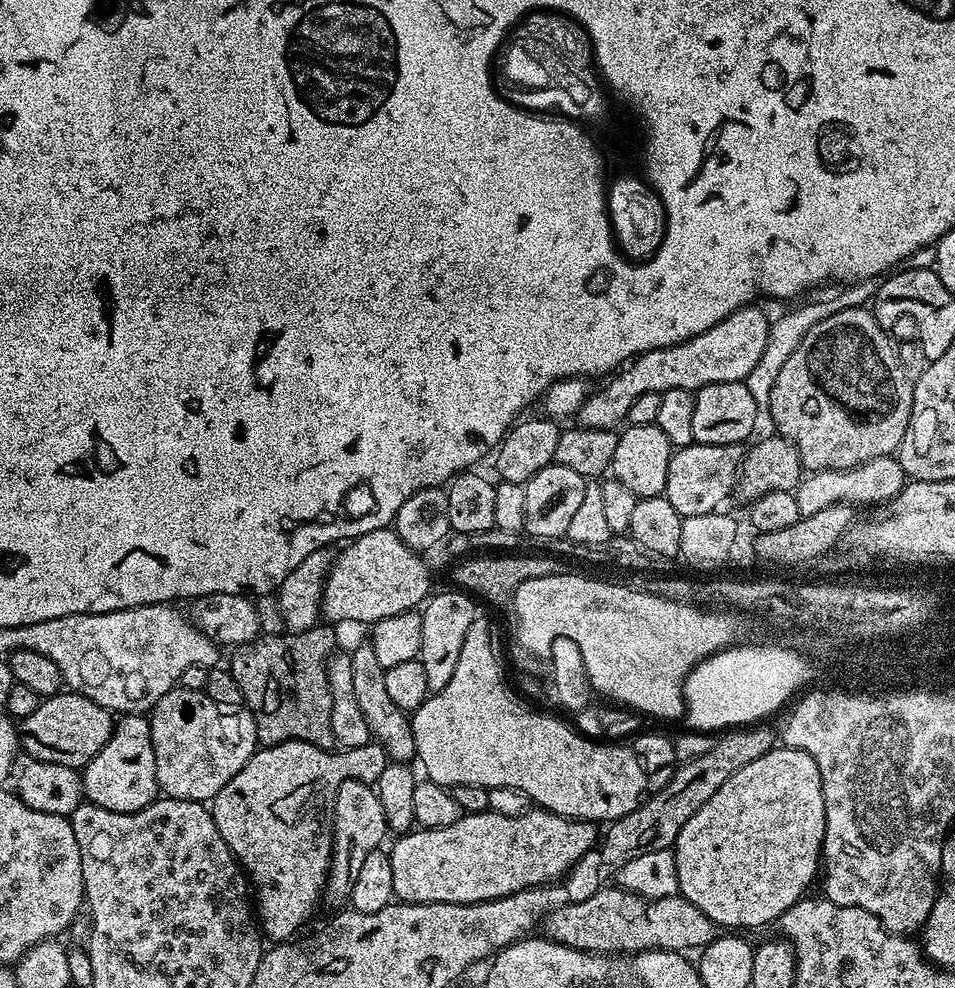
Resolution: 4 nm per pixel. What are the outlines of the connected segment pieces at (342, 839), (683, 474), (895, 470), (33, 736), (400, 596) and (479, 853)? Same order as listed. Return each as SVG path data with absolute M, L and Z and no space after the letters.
M348 780L342 782L335 792L335 808L332 812L332 861L329 866L326 892L336 900L347 901L352 894L352 883L358 878L358 869L362 867L362 858L366 858L375 848L385 842L384 835L390 829L382 802L375 787L370 784Z
M691 443L677 448L670 458L670 470L666 470L666 486L663 496L670 506L678 510L681 518L694 514L710 514L721 507L728 495L733 495L740 469L744 463L746 448L744 444L710 446Z
M895 455L870 458L870 462L862 462L846 470L822 470L805 475L800 485L794 489L798 510L801 516L818 514L818 510L826 510L826 506L835 504L880 504L892 500L903 490L906 477L899 459Z
M61 690L54 696L41 699L38 710L19 721L20 746L25 753L29 752L32 760L83 770L94 754L110 742L113 723L113 713L98 706L98 702L71 690Z
M395 527L370 530L370 534L357 536L341 548L344 549L335 553L332 567L328 569L324 578L324 597L320 600L320 611L325 621L349 620L352 624L371 626L382 618L390 618L390 614L402 614L419 609L429 599L433 591L433 573L424 565L423 555L408 548L406 542L398 538Z
M539 806L529 807L529 812L520 812L517 816L507 816L504 812L489 810L478 814L461 815L458 822L453 822L450 826L441 828L421 828L409 830L397 835L396 845L390 848L388 857L390 858L390 871L394 873L394 897L397 901L405 904L477 904L483 900L497 900L503 896L509 896L515 892L521 892L527 888L537 888L539 884L551 884L567 876L568 871L581 860L581 858L598 843L597 825L586 820L571 820L565 816L559 816L553 812L548 812Z

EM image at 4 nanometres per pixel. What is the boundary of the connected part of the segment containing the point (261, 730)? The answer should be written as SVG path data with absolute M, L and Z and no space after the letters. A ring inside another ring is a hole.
M317 626L305 632L294 632L282 636L266 636L261 634L257 636L256 639L250 641L249 644L239 645L239 647L233 651L236 653L232 656L230 671L234 674L234 682L238 682L238 690L242 690L242 698L244 699L243 707L247 708L248 711L252 713L252 717L256 723L256 739L261 745L274 745L284 743L287 740L305 740L316 747L324 749L332 750L337 747L337 742L334 738L334 730L330 730L330 686L328 685L328 673L326 671L326 661L333 649L337 647L335 644L335 634L328 628Z

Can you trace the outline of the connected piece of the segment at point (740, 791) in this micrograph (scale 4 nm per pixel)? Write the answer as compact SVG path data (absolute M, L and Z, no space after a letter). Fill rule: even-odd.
M783 746L772 748L766 754L762 754L762 758L754 758L754 762L742 766L742 770L738 770L738 774L730 774L730 778L726 778L726 782L722 782L722 786L718 786L718 790L711 796L710 802L706 802L706 806L702 806L702 810L698 810L698 814L694 814L694 818L690 818L690 822L686 822L686 826L682 826L682 834L678 834L674 845L678 886L680 887L679 895L683 896L685 900L689 900L694 906L698 906L698 910L702 910L702 914L706 914L706 918L710 918L724 930L760 928L763 924L775 925L780 916L786 914L786 910L790 910L790 906L797 904L807 893L804 891L811 886L812 879L815 876L817 879L818 869L822 864L825 834L826 802L822 798L822 774L818 774L818 762L814 762L814 758L810 754L806 754L806 750L794 750Z

